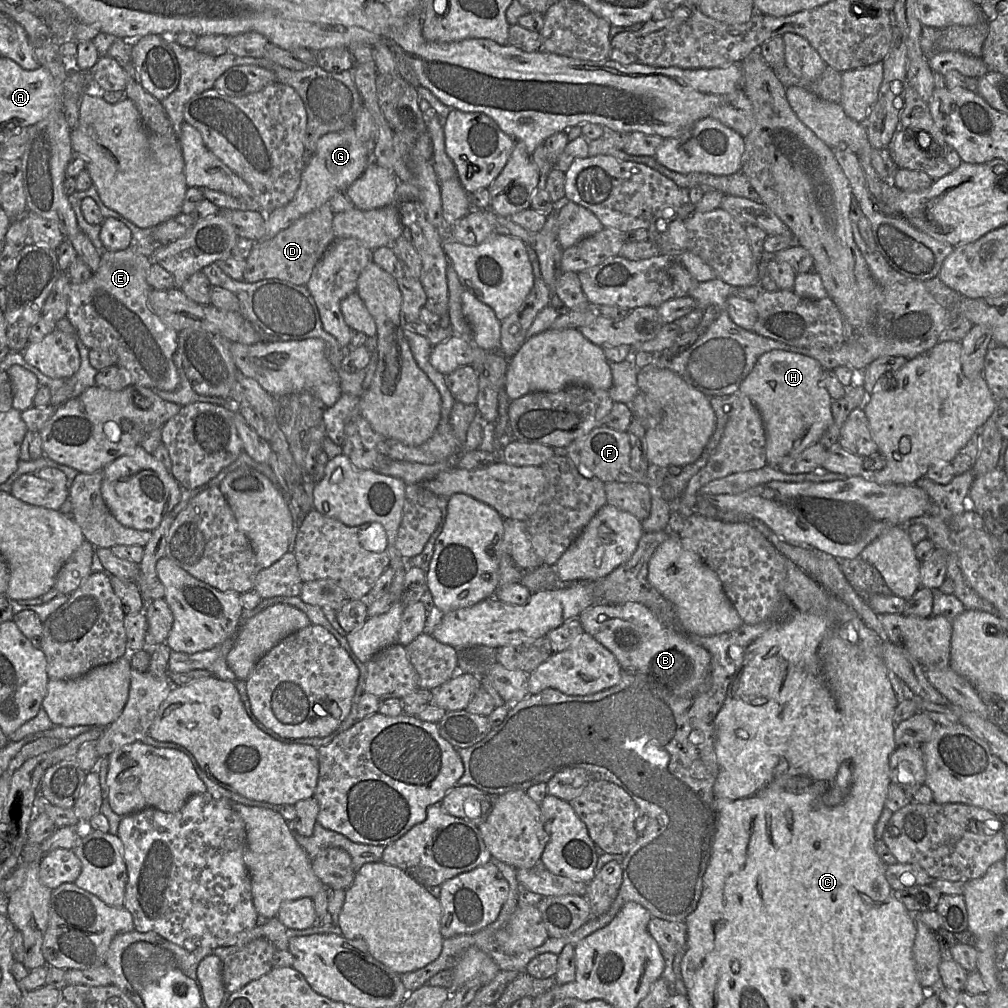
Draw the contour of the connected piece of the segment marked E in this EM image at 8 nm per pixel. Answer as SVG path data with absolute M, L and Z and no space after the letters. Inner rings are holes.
M134 245L120 251L103 250L99 268L90 279L83 283L71 283L66 318L88 349L108 351L116 357L116 365L129 372L132 386L173 391L179 384L179 374L173 361L178 332L167 326L148 305L152 287L147 282L147 274L152 263L152 258Z

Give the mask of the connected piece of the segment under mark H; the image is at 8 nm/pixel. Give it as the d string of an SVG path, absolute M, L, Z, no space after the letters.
M772 350L759 357L739 390L754 403L763 420L767 465L777 467L788 455L796 455L817 443L832 423L832 398L822 385L821 364L809 356Z

